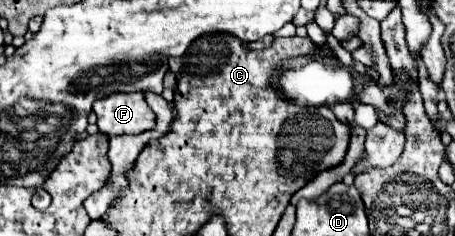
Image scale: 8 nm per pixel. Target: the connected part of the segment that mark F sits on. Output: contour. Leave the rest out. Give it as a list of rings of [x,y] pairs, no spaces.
[[[111,93],[95,101],[93,111],[99,131],[109,137],[139,135],[155,127],[155,113],[143,93]]]

